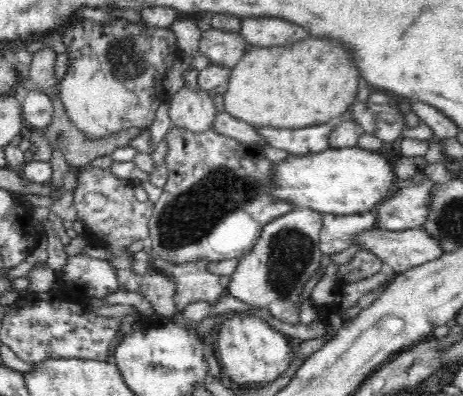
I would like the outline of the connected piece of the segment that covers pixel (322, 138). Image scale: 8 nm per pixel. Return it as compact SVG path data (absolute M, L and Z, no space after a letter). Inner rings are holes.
M342 114L328 123L310 127L284 129L258 126L256 128L272 147L284 149L289 155L306 155L330 148L328 137L340 121L342 121Z

